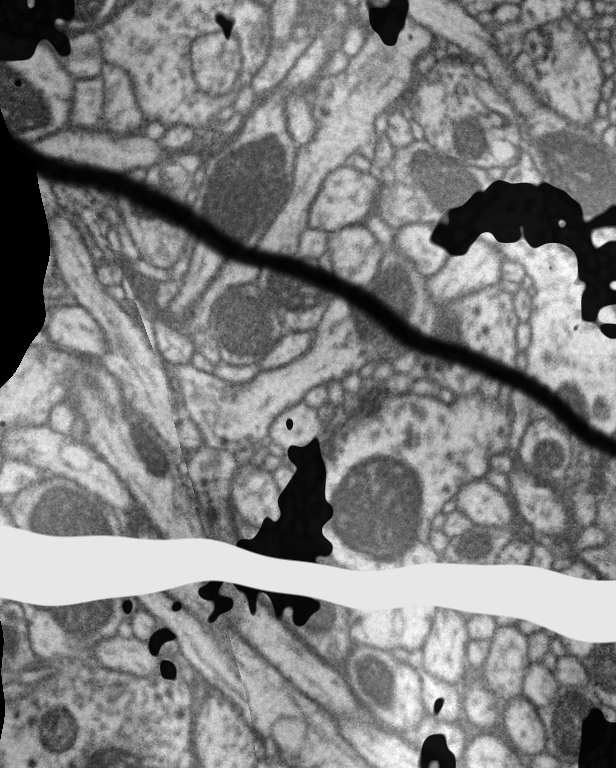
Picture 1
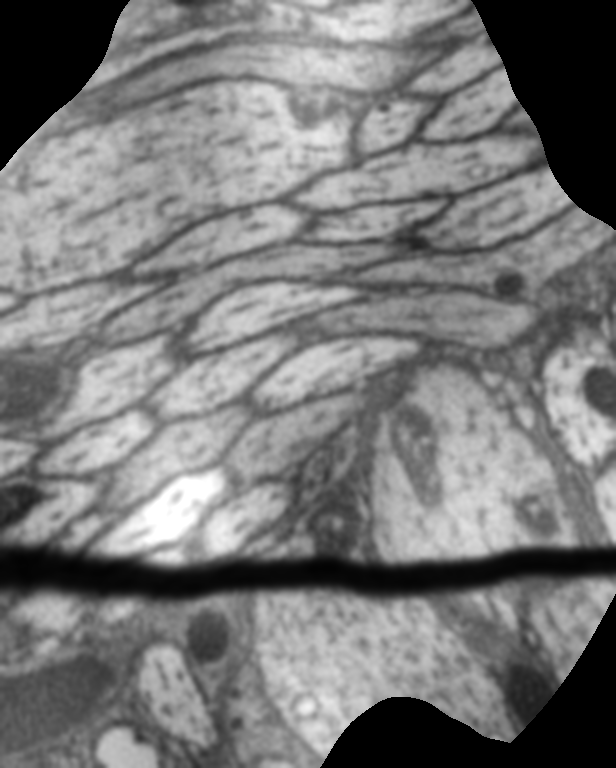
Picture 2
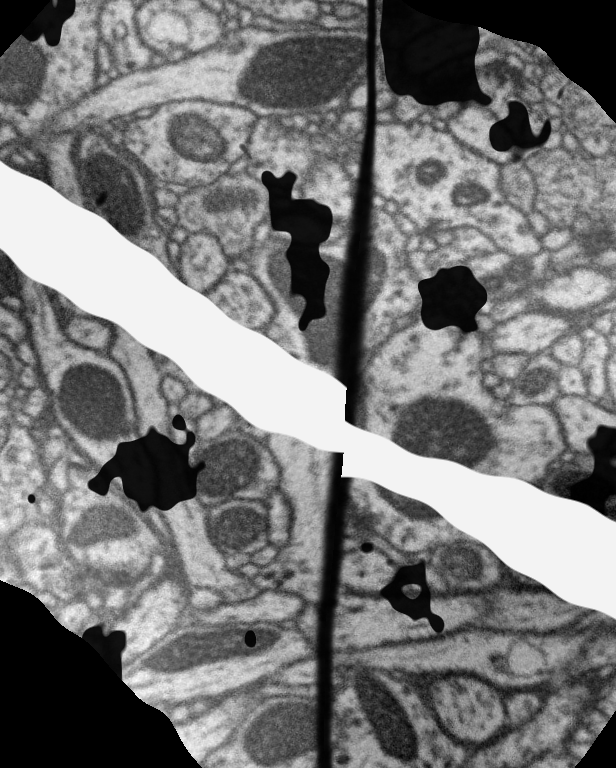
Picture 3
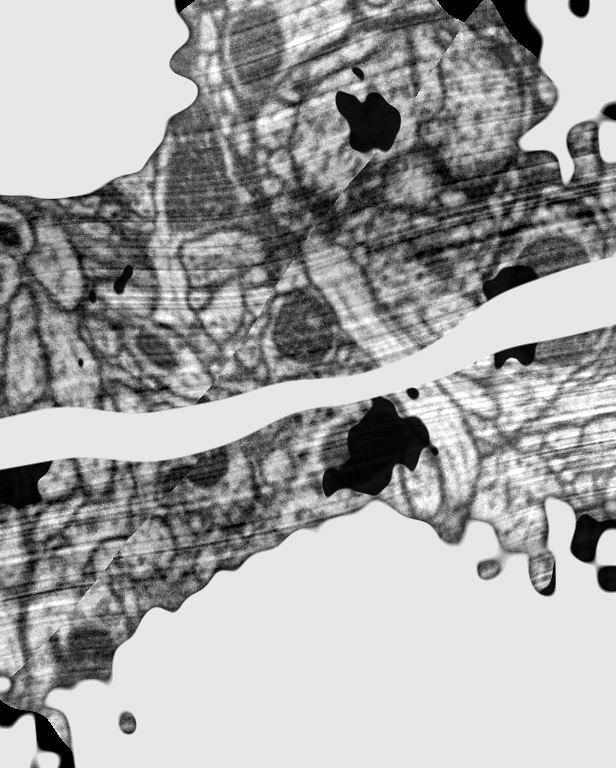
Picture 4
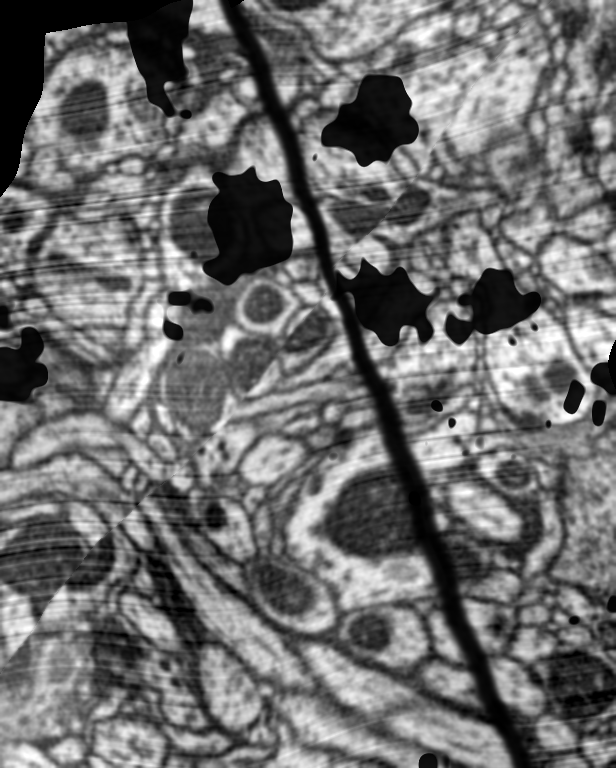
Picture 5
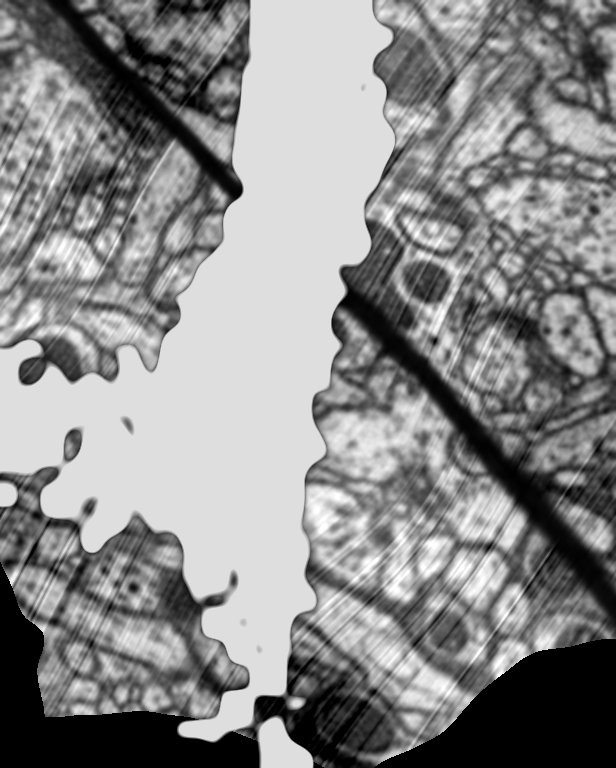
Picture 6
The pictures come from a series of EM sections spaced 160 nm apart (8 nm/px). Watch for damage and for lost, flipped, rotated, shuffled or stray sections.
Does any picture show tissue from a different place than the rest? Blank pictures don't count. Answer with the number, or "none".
2

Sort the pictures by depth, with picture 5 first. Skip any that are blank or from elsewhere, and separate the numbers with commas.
5, 1, 3, 6, 4

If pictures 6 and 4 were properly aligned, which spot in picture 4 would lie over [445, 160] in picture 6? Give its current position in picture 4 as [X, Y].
[502, 412]

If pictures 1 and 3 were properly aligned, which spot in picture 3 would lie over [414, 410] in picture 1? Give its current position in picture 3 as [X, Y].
[375, 361]

